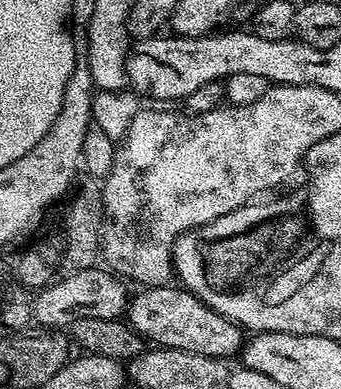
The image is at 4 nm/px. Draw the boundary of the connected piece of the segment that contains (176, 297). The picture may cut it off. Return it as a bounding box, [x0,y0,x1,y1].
[125,283,245,359]

